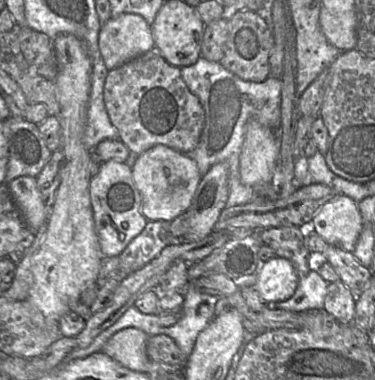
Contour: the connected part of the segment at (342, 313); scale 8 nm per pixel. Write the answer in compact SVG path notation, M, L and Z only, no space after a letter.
M341 281L329 283L323 310L342 324L353 324L357 297Z

